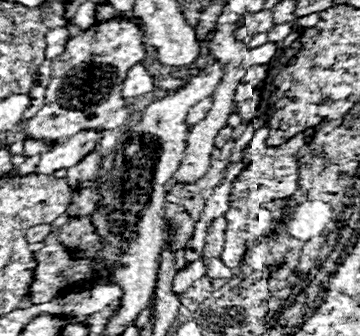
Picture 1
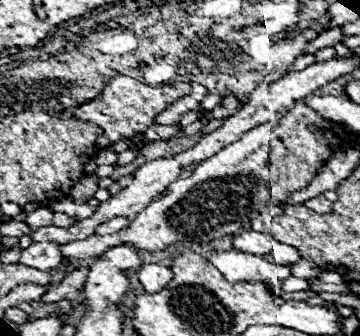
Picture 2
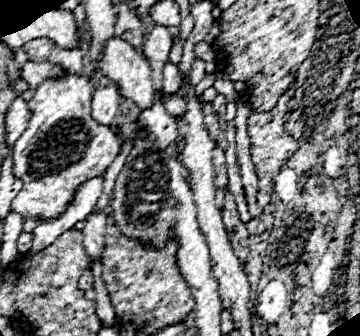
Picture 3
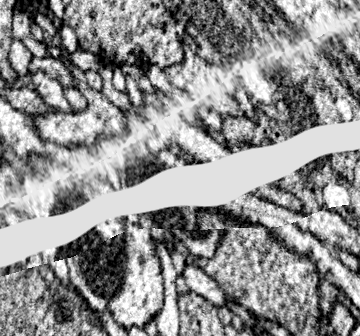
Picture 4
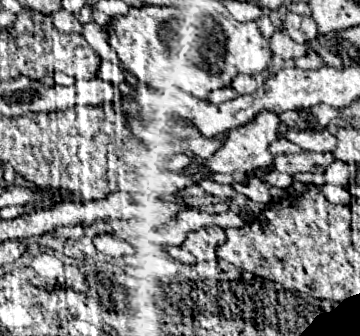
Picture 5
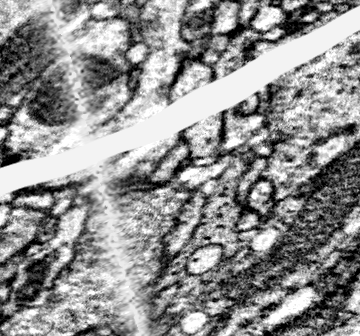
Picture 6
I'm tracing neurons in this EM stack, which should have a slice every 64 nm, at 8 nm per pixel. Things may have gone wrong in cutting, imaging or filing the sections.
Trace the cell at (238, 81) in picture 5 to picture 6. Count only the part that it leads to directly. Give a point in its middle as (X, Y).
(140, 52)

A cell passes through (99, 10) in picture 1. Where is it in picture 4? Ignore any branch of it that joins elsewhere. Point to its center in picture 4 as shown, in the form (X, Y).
(7, 182)

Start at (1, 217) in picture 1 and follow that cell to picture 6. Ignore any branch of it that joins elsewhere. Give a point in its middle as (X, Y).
(1, 250)

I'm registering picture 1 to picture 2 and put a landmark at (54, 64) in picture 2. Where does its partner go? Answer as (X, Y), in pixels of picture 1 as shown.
(348, 170)

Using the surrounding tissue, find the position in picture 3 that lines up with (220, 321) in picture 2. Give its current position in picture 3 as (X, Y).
(40, 160)

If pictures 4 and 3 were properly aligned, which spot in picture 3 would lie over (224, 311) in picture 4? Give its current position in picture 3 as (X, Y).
(88, 281)

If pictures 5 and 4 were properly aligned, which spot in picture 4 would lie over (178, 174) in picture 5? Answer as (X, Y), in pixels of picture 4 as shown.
(179, 136)

